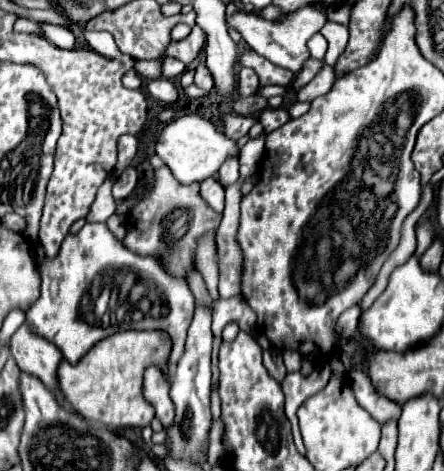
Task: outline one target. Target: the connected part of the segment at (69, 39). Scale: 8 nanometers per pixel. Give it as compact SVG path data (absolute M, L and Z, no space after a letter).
M40 22L40 32L48 42L52 42L58 48L68 48L68 50L74 48L74 34L64 26L56 26L56 24L50 24L50 22Z

